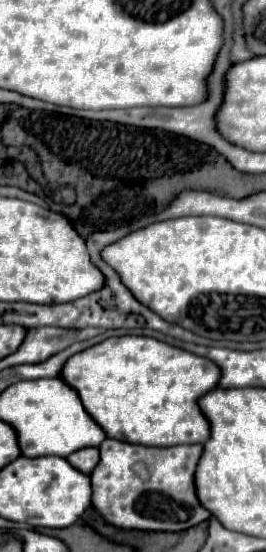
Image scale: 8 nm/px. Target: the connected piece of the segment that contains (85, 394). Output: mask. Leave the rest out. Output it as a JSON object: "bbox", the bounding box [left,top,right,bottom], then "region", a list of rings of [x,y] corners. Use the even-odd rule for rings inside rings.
{"bbox":[60,337,220,447],"region":[[[108,337],[102,343],[76,353],[76,357],[70,357],[64,363],[60,377],[70,387],[74,387],[86,413],[112,439],[150,447],[170,447],[180,443],[206,443],[210,437],[208,419],[198,407],[198,397],[214,389],[220,379],[220,369],[210,359],[192,355],[178,347],[170,347],[168,343],[152,337]]]}

